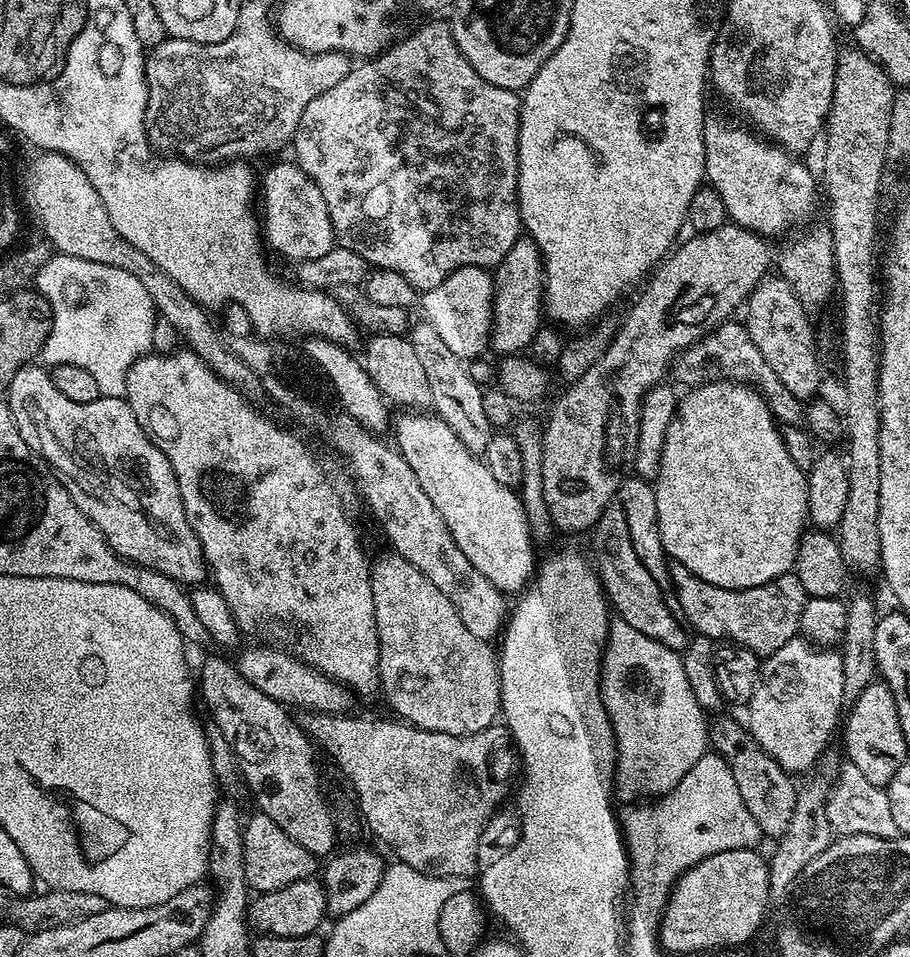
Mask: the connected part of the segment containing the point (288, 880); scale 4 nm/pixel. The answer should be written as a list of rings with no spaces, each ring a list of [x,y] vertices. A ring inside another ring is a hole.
[[[253,811],[253,816],[243,821],[243,840],[244,840],[244,864],[245,864],[245,882],[253,893],[259,894],[269,892],[270,890],[282,890],[282,886],[290,886],[292,882],[299,880],[307,880],[313,875],[312,872],[318,868],[317,857],[310,854],[310,850],[298,846],[298,842],[294,842],[294,838],[290,838],[290,834],[286,834],[286,830],[282,830],[282,826],[278,826],[278,822],[274,822],[264,812]]]

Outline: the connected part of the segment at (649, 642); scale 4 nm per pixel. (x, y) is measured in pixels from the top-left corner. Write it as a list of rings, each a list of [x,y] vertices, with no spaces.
[[[619,618],[608,625],[608,640],[600,661],[600,693],[616,735],[614,796],[621,805],[635,805],[674,790],[690,768],[709,751],[710,724],[704,709],[698,706],[698,698],[694,698],[694,690],[690,690],[681,653],[662,646],[662,642],[654,638],[646,638],[642,630],[634,630],[634,626]]]

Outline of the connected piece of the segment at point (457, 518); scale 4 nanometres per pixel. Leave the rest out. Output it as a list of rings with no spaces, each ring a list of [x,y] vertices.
[[[404,410],[399,415],[394,420],[395,447],[414,470],[435,509],[442,514],[459,549],[484,577],[494,582],[498,591],[523,592],[536,574],[538,555],[521,493],[497,482],[483,459],[466,450],[458,434],[454,434],[440,416],[428,410]]]

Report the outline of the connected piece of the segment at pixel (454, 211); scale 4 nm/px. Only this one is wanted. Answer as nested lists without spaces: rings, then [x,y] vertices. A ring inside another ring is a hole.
[[[444,18],[429,19],[432,20],[429,24],[414,29],[405,40],[397,39],[379,56],[357,63],[350,74],[338,82],[338,86],[318,94],[318,98],[314,98],[314,102],[302,110],[294,141],[295,163],[315,182],[318,190],[322,190],[322,198],[326,198],[326,210],[330,210],[330,222],[336,235],[335,243],[360,254],[373,269],[397,271],[420,294],[441,286],[459,267],[495,269],[502,258],[506,258],[506,250],[510,250],[510,246],[514,246],[514,242],[522,236],[520,204],[516,200],[521,97],[511,88],[486,82],[486,78],[482,78],[482,74],[470,66],[462,50],[458,50],[451,23],[447,19],[440,19]]]

